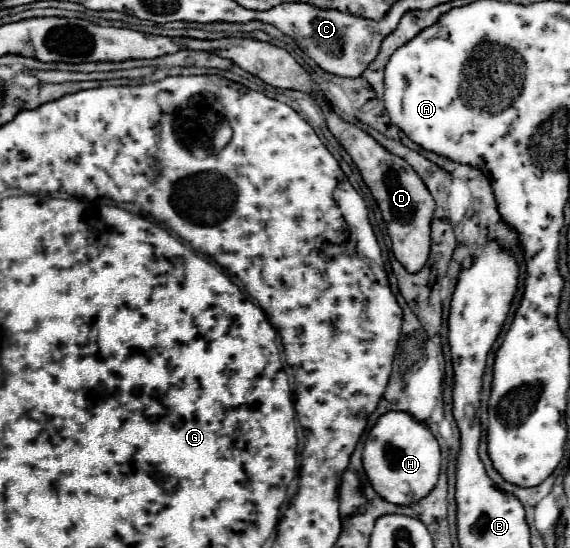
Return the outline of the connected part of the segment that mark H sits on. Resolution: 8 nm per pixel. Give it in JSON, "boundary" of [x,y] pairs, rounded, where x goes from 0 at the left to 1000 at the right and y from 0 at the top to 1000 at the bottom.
{"boundary":[[[681,750],[646,790],[635,845],[663,903],[695,922],[719,922],[761,892],[772,863],[772,812],[747,772],[712,750]]]}

